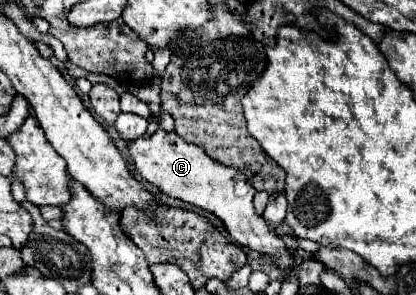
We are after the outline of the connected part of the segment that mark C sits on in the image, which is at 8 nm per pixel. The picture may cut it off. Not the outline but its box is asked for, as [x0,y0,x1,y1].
[127,130,293,268]

